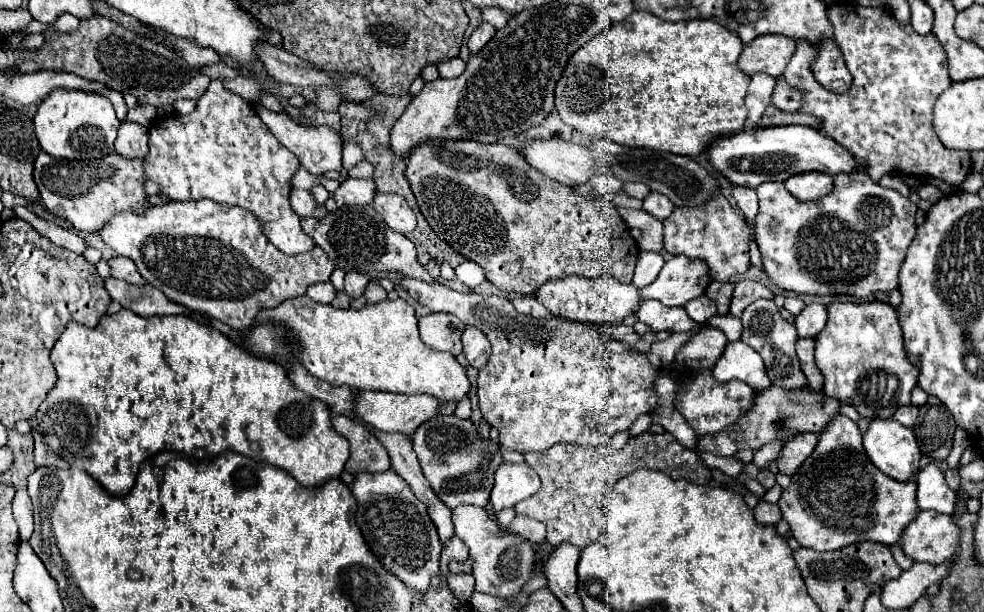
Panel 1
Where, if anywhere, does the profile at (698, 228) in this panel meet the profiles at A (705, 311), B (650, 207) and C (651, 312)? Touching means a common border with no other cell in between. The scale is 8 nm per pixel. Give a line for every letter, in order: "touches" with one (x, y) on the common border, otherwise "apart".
A: apart
B: touches (669, 215)
C: apart

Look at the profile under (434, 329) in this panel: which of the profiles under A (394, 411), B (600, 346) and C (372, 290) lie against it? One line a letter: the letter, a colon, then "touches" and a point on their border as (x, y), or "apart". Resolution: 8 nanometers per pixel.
A: apart
B: touches (451, 314)
C: apart

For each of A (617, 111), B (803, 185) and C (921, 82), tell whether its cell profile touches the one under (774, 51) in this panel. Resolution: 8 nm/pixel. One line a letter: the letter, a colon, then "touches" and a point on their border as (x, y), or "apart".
A: touches (738, 66)
B: apart
C: touches (790, 58)

